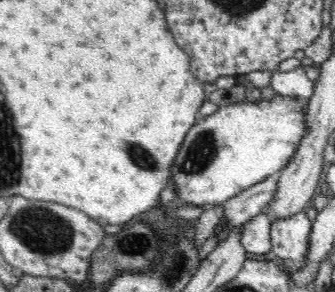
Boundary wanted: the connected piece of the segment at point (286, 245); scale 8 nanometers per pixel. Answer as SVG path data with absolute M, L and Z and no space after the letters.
M298 212L290 218L271 220L271 251L281 260L303 264L309 254L312 221L306 213Z

